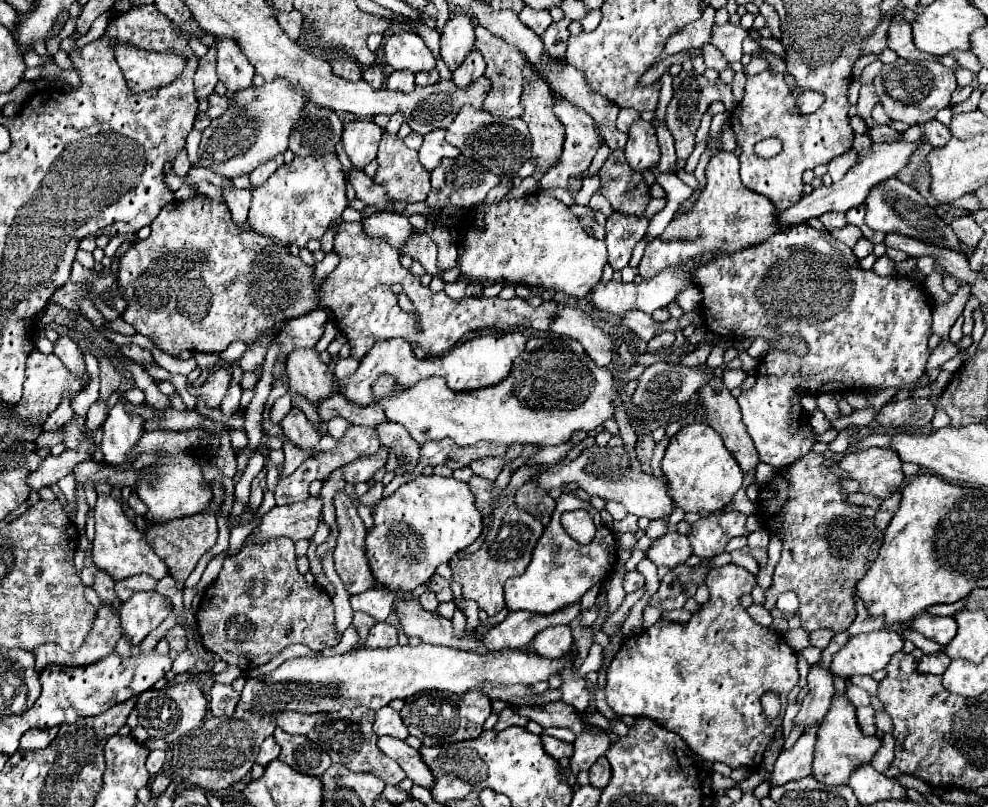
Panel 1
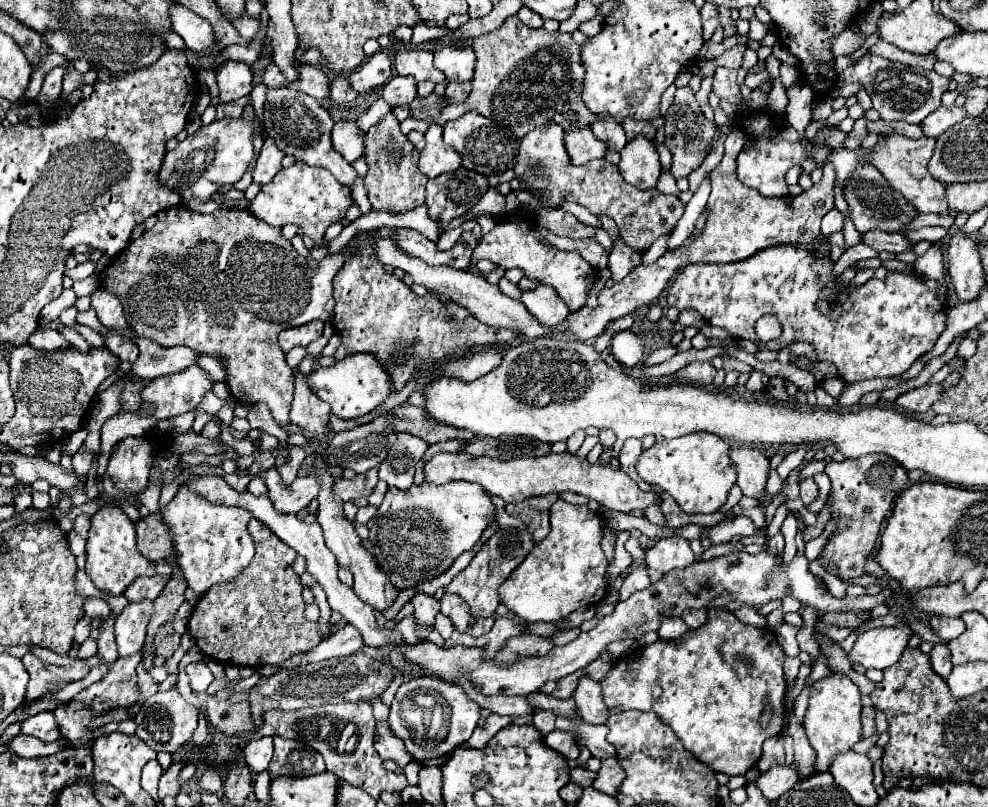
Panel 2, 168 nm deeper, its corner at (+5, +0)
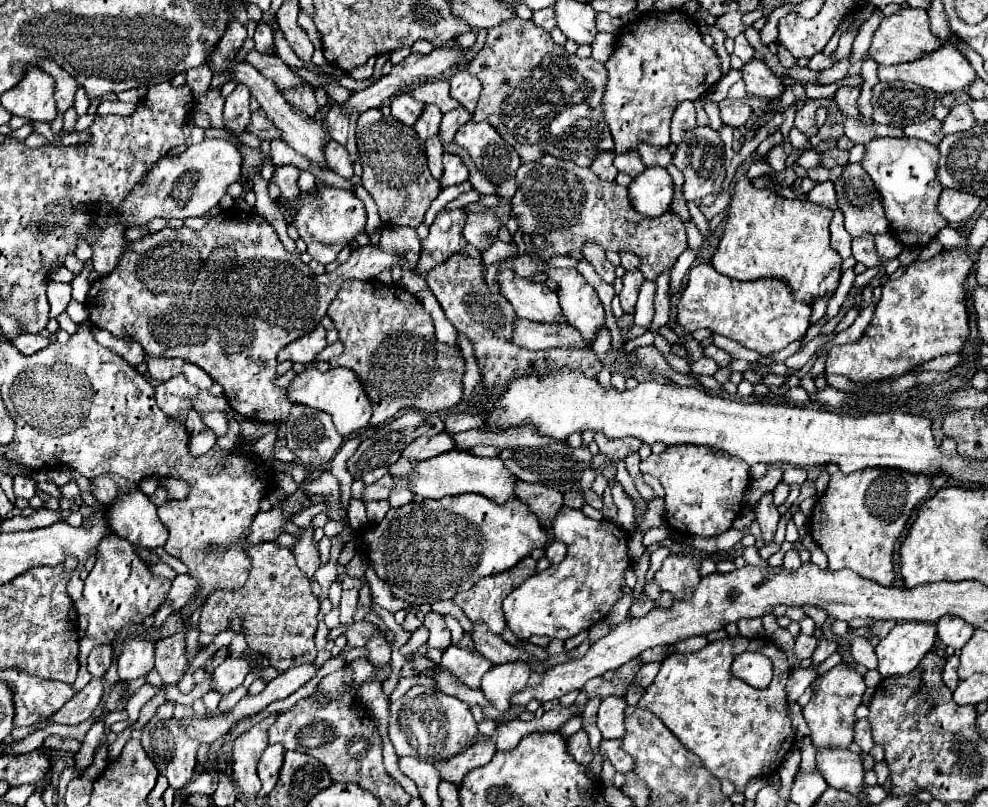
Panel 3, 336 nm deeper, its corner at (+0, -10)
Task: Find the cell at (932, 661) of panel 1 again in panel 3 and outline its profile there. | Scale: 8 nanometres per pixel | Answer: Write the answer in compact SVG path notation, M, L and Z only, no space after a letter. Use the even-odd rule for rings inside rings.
M950 656L946 660L946 666L944 666L944 684L954 690L958 686L960 678L958 678L958 656Z

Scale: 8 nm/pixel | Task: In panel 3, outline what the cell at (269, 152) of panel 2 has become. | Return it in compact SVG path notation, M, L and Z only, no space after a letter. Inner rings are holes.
M278 166L270 178L270 182L274 182L280 192L282 192L282 198L296 198L300 194L298 190L298 184L296 184L296 178L298 178L300 170L296 166Z

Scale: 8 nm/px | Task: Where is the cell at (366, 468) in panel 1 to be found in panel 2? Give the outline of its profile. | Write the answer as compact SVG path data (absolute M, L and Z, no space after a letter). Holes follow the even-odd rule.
M273 466L263 474L263 478L269 488L267 498L273 502L273 506L277 506L277 510L281 510L281 514L297 514L319 494L319 480L313 476L297 476L287 486Z

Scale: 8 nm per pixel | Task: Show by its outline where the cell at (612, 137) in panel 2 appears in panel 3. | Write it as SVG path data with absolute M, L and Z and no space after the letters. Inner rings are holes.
M628 150L628 152L616 154L614 166L616 166L620 172L626 172L626 174L630 174L630 176L634 178L634 176L638 176L638 172L642 172L644 162L640 160L640 156L638 156L636 150Z

